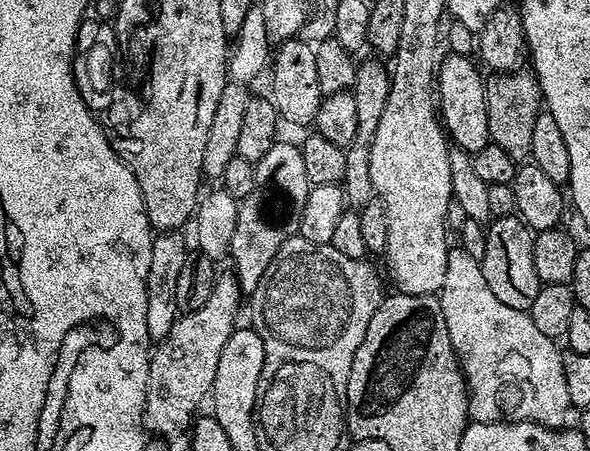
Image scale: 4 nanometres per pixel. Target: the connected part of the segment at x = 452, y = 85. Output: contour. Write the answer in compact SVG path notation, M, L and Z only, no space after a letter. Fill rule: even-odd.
M445 55L439 61L434 81L434 96L438 101L438 115L449 141L466 153L482 150L490 143L490 118L486 110L486 76L476 69L472 56Z

